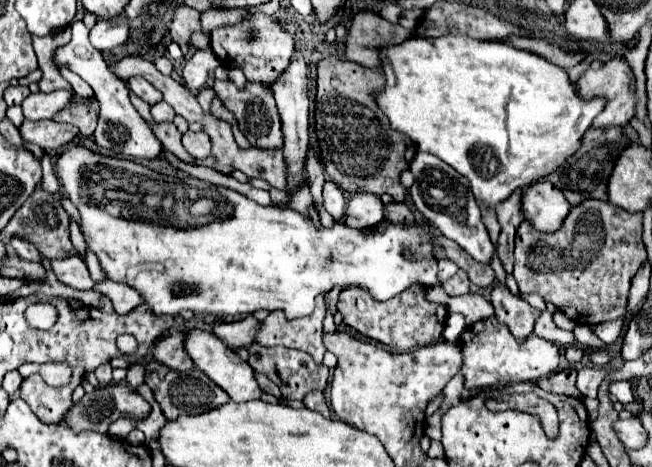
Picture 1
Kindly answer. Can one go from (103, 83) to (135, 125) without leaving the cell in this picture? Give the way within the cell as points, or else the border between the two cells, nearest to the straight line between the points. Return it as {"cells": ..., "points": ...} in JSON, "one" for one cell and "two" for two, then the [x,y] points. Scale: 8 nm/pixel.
{"cells":"one","points":[[126,120]]}

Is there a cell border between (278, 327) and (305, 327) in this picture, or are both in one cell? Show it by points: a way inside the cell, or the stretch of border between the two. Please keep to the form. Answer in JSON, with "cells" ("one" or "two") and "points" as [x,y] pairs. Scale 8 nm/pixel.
{"cells":"one","points":[[294,331]]}

